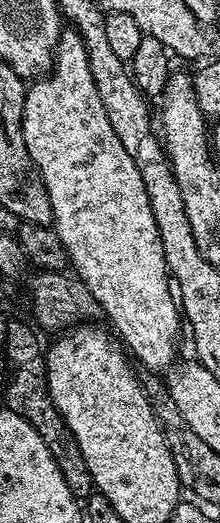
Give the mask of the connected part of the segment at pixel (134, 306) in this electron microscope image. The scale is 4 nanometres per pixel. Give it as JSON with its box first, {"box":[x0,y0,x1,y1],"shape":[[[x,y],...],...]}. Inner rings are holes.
{"box":[22,30,180,373],"shape":[[[77,30],[63,31],[54,50],[53,68],[27,87],[22,107],[22,129],[28,154],[48,190],[54,211],[52,227],[64,246],[69,267],[79,280],[86,283],[88,290],[92,290],[92,298],[96,298],[102,307],[102,316],[110,319],[109,327],[116,333],[125,351],[151,373],[165,373],[165,368],[178,352],[180,308],[172,291],[171,277],[166,271],[160,230],[156,230],[156,218],[152,218],[144,178],[140,178],[136,162],[128,150],[124,150],[120,138],[116,138],[112,122],[108,122],[104,102],[100,102],[100,94],[88,66],[82,35]]]}

